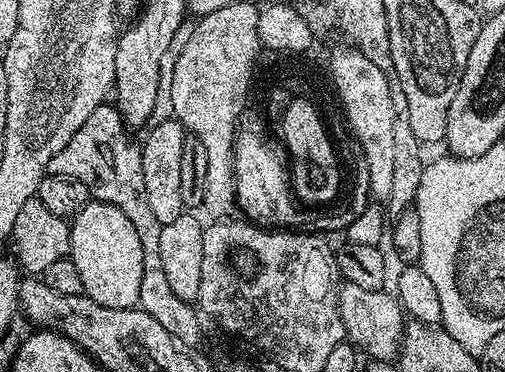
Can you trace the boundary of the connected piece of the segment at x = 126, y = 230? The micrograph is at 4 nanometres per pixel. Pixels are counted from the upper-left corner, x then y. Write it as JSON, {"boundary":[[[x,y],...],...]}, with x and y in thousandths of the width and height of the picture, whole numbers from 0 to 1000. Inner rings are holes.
{"boundary":[[[176,540],[152,578],[143,581],[139,608],[139,691],[162,745],[166,790],[194,809],[194,820],[210,820],[218,831],[269,825],[281,788],[281,648],[273,648],[273,624],[267,621],[265,605],[257,605],[250,573],[242,573],[242,562],[222,546]]]}

